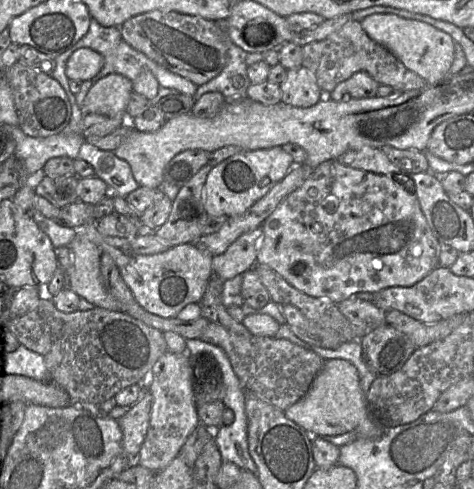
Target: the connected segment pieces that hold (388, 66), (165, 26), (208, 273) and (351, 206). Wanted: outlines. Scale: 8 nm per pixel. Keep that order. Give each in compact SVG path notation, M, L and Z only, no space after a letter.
M356 20L349 21L324 40L304 45L302 50L302 66L315 75L323 95L329 94L339 83L361 71L368 73L380 85L388 85L402 92L428 86L422 77L407 69L387 48L372 40Z
M153 10L127 19L120 26L120 31L123 40L134 49L142 52L168 71L200 86L219 75L228 61L227 34L222 24L200 16L182 14L175 11Z
M97 220L85 224L79 229L78 233L85 235L91 242L96 244L103 253L110 254L137 303L146 311L163 318L176 318L186 305L199 303L206 292L211 277L214 275L212 270L213 255L199 249L194 243L177 245L164 252L153 255L140 255L133 251L129 238L102 235L97 229Z
M327 160L316 167L308 179L295 191L285 197L273 213L262 224L263 234L258 246L256 263L266 265L282 276L290 285L300 291L338 304L356 293L376 293L395 286L412 286L425 278L438 266L439 242L429 227L420 207L416 191L411 192L394 178L359 170L342 164L339 160Z

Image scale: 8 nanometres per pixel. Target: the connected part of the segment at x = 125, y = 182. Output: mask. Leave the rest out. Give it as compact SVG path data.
M83 142L78 159L82 159L93 166L95 176L108 184L107 195L126 198L136 190L139 184L135 180L129 163L117 157L113 151L101 150L96 146Z

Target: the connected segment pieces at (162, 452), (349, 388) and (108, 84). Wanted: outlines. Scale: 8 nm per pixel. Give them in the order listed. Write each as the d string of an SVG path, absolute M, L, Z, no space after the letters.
M165 352L154 364L145 385L152 395L152 410L148 432L134 463L159 472L180 454L188 437L200 424L188 353Z
M328 359L325 360L305 396L284 412L289 420L311 435L327 437L354 431L370 413L370 407L361 388L356 367L348 360Z
M111 73L96 81L89 90L83 105L85 113L96 113L128 122L127 105L133 92L132 80Z

